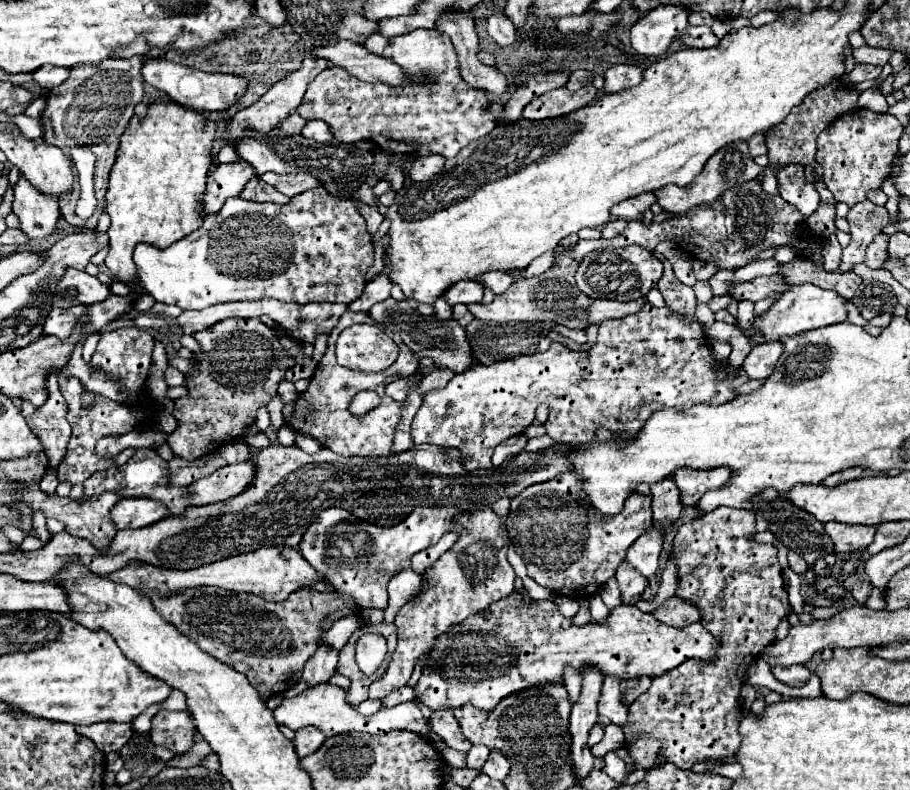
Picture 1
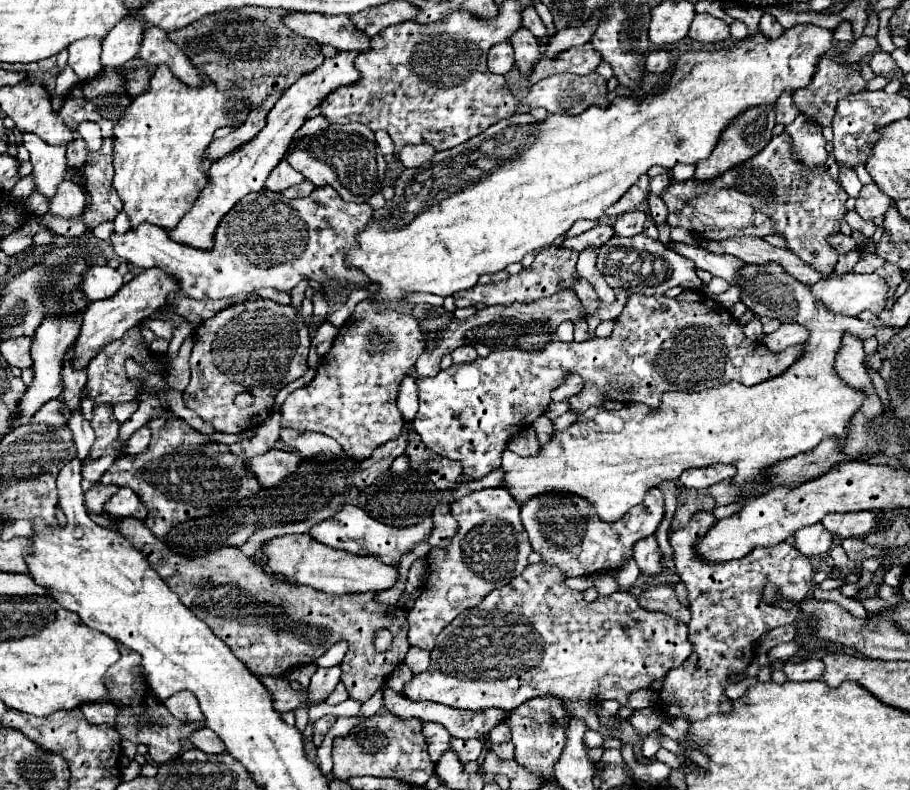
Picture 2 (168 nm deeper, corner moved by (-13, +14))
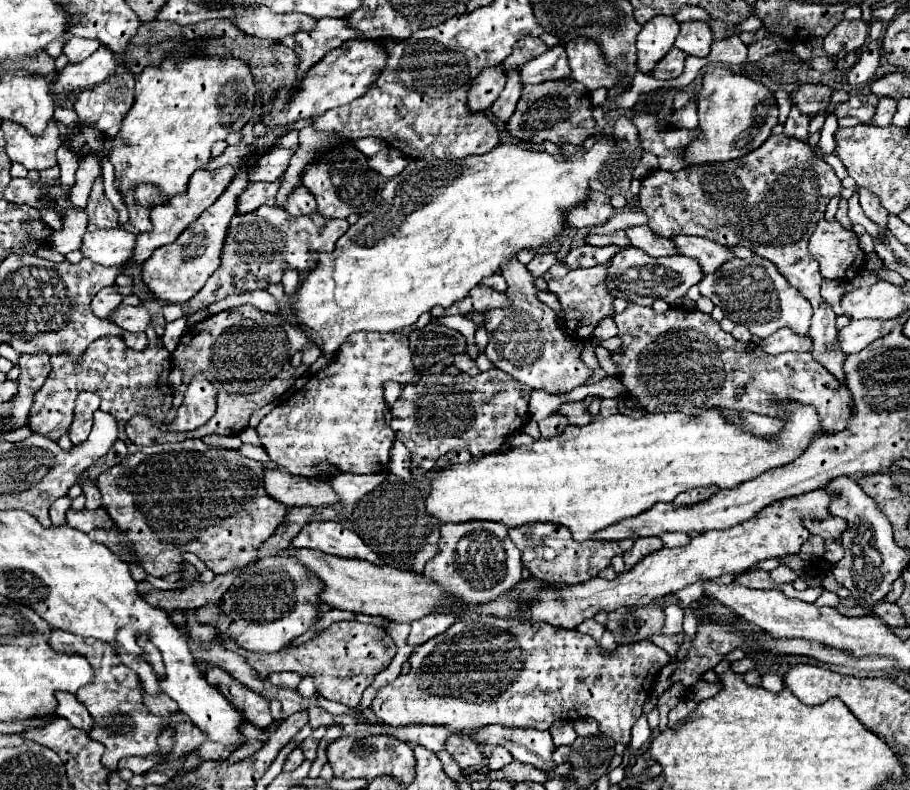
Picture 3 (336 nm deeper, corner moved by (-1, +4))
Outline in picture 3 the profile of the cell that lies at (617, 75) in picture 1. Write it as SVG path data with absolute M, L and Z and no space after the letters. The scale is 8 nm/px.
M671 48L669 54L655 66L653 76L661 78L661 80L679 78L683 74L683 68L685 68L685 58L687 58L685 52L681 52L679 48Z

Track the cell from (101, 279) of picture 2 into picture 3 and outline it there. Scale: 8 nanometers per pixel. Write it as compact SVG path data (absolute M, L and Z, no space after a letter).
M103 288L103 292L99 292L99 294L93 298L91 310L95 312L95 316L107 318L121 302L123 302L123 296L121 296L119 292L115 292L113 288Z

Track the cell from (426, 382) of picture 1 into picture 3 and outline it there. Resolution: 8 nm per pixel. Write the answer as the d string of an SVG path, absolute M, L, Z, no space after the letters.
M457 354L457 356L455 356L455 366L457 366L461 372L469 374L469 376L479 374L479 368L477 368L475 360L471 360L467 354Z

